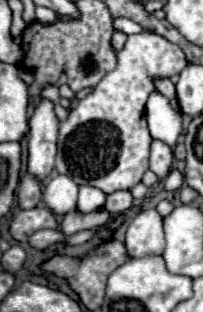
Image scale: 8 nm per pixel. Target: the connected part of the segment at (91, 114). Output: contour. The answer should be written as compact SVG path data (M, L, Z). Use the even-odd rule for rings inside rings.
M142 31L138 35L128 35L128 41L122 51L118 51L118 67L110 71L96 87L94 93L80 99L80 103L70 111L68 119L60 123L58 133L58 155L56 155L56 171L74 179L78 185L92 185L104 193L114 193L120 189L132 189L148 169L148 155L152 137L146 127L144 105L148 95L154 91L152 77L174 77L186 67L184 51L156 35L152 31Z

